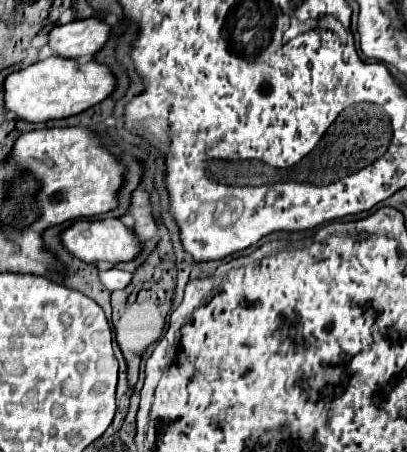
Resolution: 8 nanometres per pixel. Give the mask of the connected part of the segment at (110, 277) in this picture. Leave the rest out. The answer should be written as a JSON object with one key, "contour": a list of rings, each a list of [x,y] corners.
{"contour":[[[107,270],[107,272],[99,272],[99,278],[107,290],[123,290],[131,282],[133,274],[123,270]]]}

